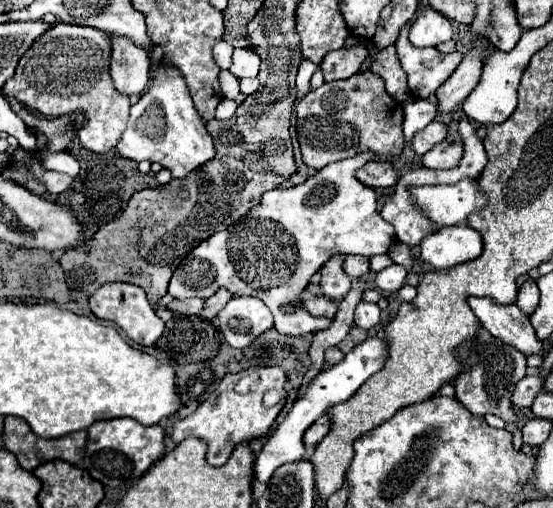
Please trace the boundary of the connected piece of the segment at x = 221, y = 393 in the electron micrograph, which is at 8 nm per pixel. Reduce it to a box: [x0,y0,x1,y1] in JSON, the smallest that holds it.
[170,367,286,467]

